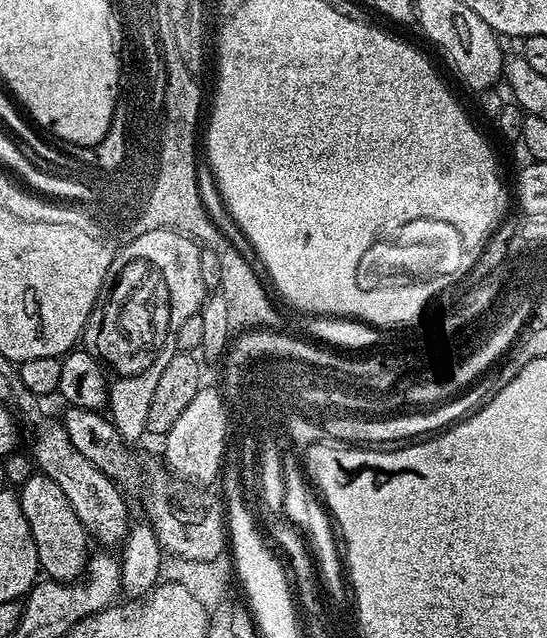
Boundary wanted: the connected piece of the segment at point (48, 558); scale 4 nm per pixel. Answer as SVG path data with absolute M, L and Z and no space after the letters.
M36 473L21 483L18 500L20 509L24 509L24 517L28 517L32 541L36 541L39 568L49 578L57 579L60 583L75 582L86 569L88 533L80 517L76 517L76 509L72 509L68 496L61 491L60 485L56 485L56 481L52 481L52 477Z

